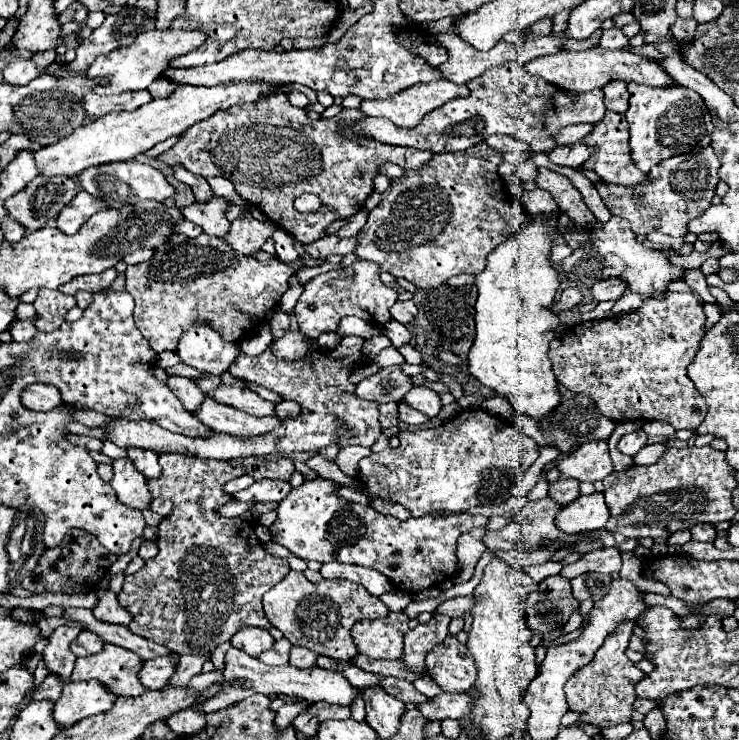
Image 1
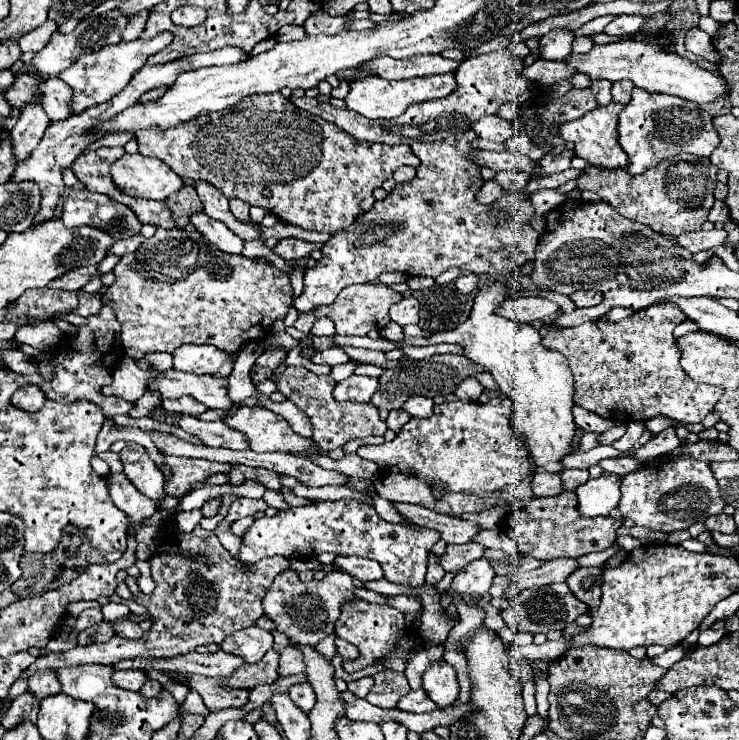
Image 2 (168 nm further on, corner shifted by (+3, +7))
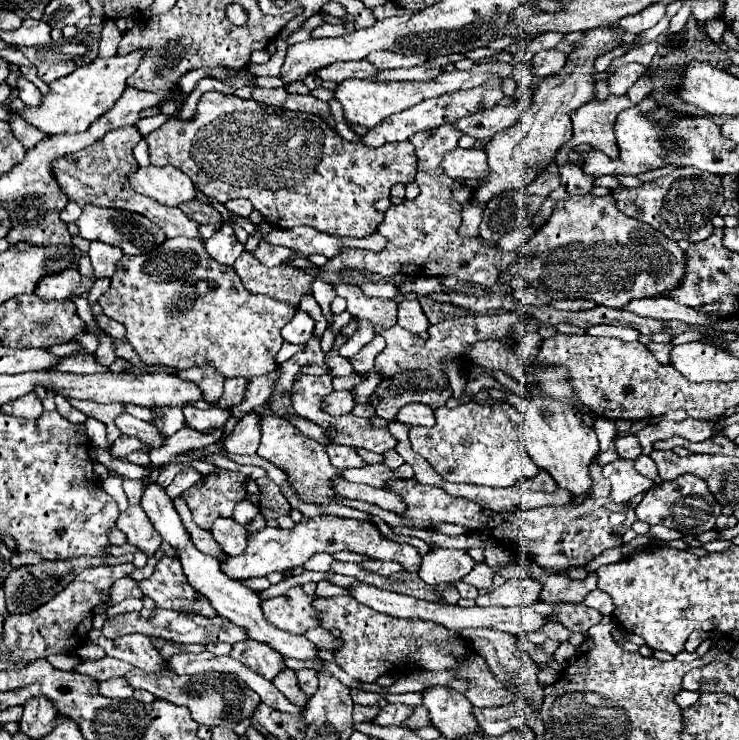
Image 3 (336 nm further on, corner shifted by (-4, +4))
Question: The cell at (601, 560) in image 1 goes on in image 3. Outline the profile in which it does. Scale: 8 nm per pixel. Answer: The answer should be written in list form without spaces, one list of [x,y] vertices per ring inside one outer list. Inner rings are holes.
[[[507,580],[503,586],[491,590],[489,594],[477,596],[477,606],[531,606],[539,598],[541,584],[537,580]]]

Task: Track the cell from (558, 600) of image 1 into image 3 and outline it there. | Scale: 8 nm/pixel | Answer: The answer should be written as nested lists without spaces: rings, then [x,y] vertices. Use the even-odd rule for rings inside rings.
[[[559,604],[555,606],[555,612],[559,616],[559,622],[571,630],[571,632],[587,632],[591,626],[601,622],[601,614],[593,612],[593,608],[587,608],[585,604]]]

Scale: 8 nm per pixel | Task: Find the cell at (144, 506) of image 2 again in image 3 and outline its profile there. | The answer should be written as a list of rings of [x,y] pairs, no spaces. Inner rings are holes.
[[[129,506],[117,518],[117,528],[127,536],[127,544],[139,548],[145,556],[153,556],[161,546],[161,536],[149,524],[141,506]]]

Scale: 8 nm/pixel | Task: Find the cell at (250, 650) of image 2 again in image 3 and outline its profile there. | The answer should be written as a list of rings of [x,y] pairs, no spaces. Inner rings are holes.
[[[251,638],[241,644],[233,644],[231,656],[267,680],[273,680],[281,670],[285,670],[285,660],[279,652]]]

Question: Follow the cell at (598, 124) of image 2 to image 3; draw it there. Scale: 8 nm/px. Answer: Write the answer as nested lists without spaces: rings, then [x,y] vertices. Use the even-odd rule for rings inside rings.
[[[607,96],[607,100],[591,100],[589,104],[583,104],[575,112],[571,112],[573,122],[573,135],[571,140],[561,147],[557,153],[556,164],[558,166],[569,166],[568,154],[579,144],[587,144],[591,148],[597,148],[605,152],[607,156],[617,158],[617,144],[613,134],[615,118],[621,110],[631,108],[633,102],[629,96]]]

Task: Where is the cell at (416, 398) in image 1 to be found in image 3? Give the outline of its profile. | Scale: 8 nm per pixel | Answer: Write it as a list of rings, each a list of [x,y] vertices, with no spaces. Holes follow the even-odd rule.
[[[407,404],[403,406],[397,416],[395,416],[397,422],[405,424],[405,426],[433,426],[435,424],[435,416],[433,416],[433,410],[429,410],[429,406],[423,406],[423,404]]]

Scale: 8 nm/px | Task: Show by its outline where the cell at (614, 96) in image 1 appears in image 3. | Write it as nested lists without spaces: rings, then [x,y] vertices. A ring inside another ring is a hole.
[[[645,74],[645,76],[641,76],[641,80],[637,80],[637,84],[633,84],[633,88],[629,88],[629,98],[635,102],[635,104],[639,104],[643,98],[647,98],[649,96],[649,92],[653,90],[653,82],[651,82],[651,76],[649,74]]]

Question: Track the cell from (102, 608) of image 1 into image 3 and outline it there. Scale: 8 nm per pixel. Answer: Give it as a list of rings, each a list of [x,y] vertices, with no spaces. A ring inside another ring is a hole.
[[[92,629],[89,641],[101,646],[108,656],[125,660],[143,672],[159,672],[165,668],[165,660],[145,634],[127,634],[110,640],[104,638],[100,629]]]

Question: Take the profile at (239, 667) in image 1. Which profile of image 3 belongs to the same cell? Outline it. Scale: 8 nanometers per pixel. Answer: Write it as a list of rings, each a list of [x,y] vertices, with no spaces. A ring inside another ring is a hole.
[[[105,656],[101,660],[95,660],[95,662],[81,662],[75,672],[83,674],[83,676],[89,676],[93,680],[109,680],[113,676],[125,676],[125,672],[129,670],[129,664],[117,660],[117,658],[111,658],[111,656]]]

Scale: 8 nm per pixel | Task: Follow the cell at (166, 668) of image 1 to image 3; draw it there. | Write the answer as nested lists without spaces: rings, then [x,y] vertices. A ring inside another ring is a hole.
[[[113,678],[113,680],[99,684],[99,694],[107,696],[107,698],[131,698],[133,688],[129,686],[129,682],[125,678]]]

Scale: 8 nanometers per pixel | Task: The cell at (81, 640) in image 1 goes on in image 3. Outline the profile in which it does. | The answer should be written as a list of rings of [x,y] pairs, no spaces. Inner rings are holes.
[[[143,608],[141,612],[111,616],[111,618],[107,618],[107,622],[103,626],[103,636],[111,638],[111,640],[117,636],[131,634],[131,632],[147,634],[147,636],[159,636],[159,638],[167,638],[173,642],[181,642],[181,644],[209,644],[209,642],[237,644],[237,642],[243,642],[249,638],[245,628],[233,624],[227,618],[221,618],[221,616],[203,618],[197,614],[185,614],[185,612],[175,612],[175,610],[147,610],[147,608]]]

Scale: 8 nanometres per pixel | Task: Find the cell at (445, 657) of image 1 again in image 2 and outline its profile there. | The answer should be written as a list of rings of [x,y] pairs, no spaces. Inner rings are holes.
[[[434,661],[424,677],[422,677],[422,687],[430,693],[430,699],[438,703],[438,707],[448,707],[456,701],[458,697],[458,677],[456,677],[456,669],[446,661]]]

